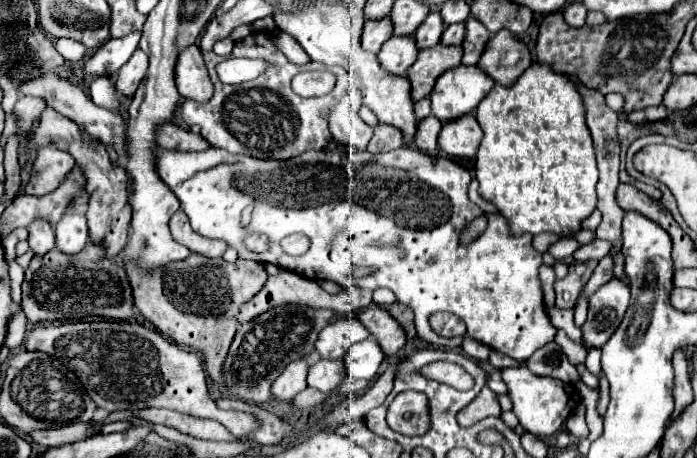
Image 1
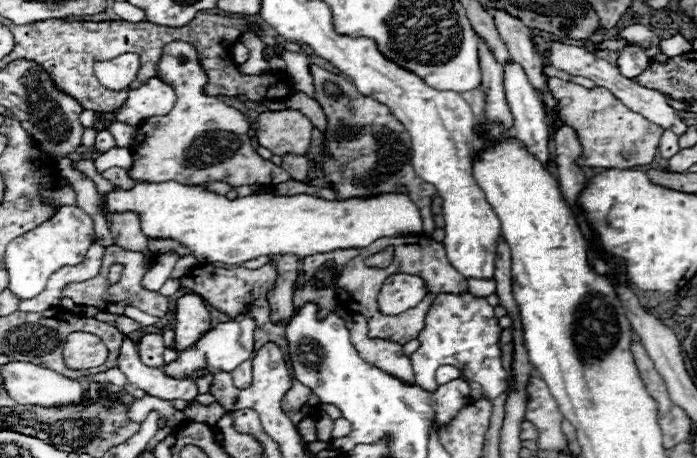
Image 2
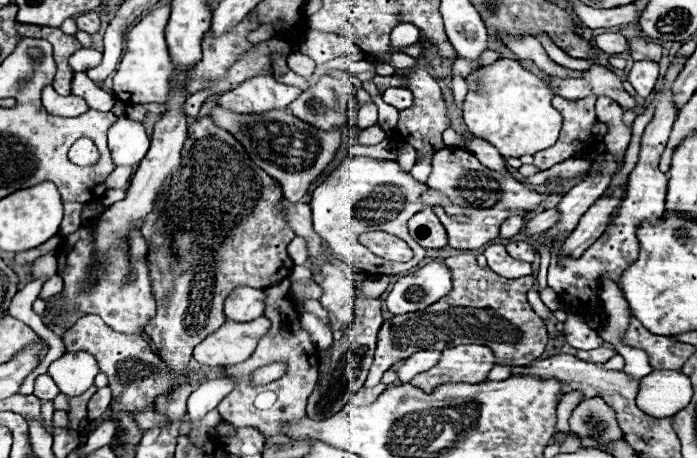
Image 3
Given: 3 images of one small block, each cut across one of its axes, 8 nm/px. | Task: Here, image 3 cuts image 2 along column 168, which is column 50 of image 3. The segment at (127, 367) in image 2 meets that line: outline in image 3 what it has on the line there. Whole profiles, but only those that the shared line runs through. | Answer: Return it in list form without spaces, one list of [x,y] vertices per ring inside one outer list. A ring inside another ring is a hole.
[[[42,374],[36,378],[34,382],[34,396],[38,396],[42,402],[46,400],[54,400],[54,396],[58,396],[60,390],[56,388],[56,384],[52,382],[52,378],[48,374]]]

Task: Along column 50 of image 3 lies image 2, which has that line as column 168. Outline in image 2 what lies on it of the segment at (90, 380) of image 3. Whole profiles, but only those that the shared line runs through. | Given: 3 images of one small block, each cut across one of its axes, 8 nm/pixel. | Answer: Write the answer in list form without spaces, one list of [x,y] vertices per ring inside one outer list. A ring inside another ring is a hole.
[[[238,314],[236,318],[232,318],[228,322],[220,322],[214,328],[210,328],[210,332],[204,332],[194,346],[180,352],[174,362],[164,364],[162,372],[170,378],[176,378],[176,380],[186,380],[196,370],[202,370],[202,368],[232,372],[244,360],[254,356],[254,328],[256,328],[256,324],[254,324],[252,316],[248,316],[248,314]]]

